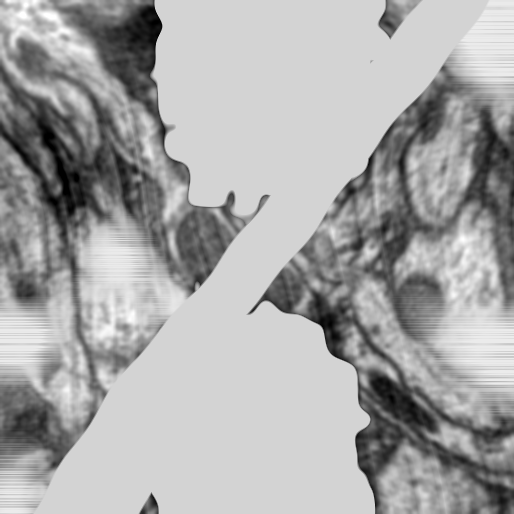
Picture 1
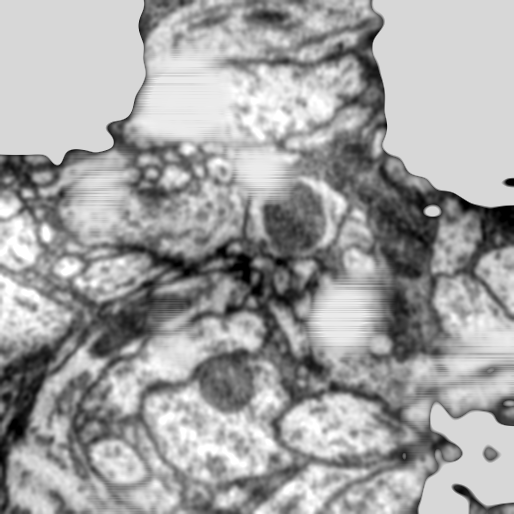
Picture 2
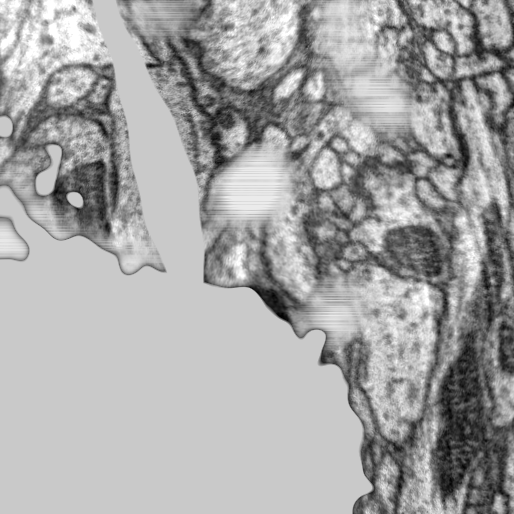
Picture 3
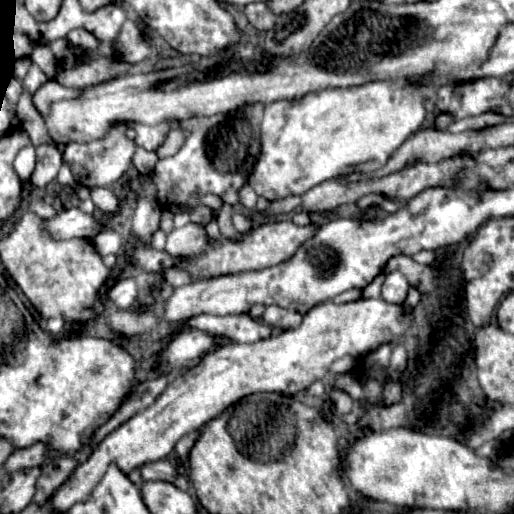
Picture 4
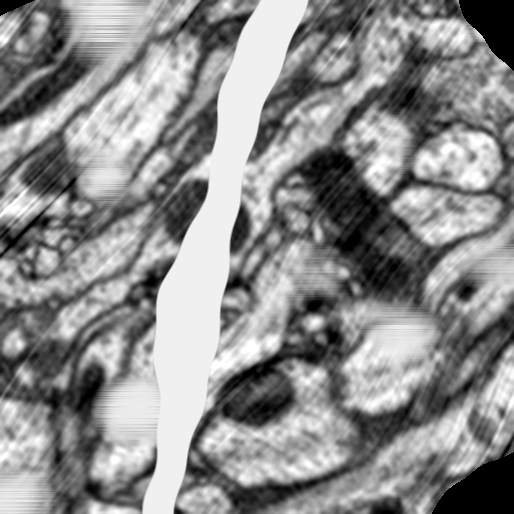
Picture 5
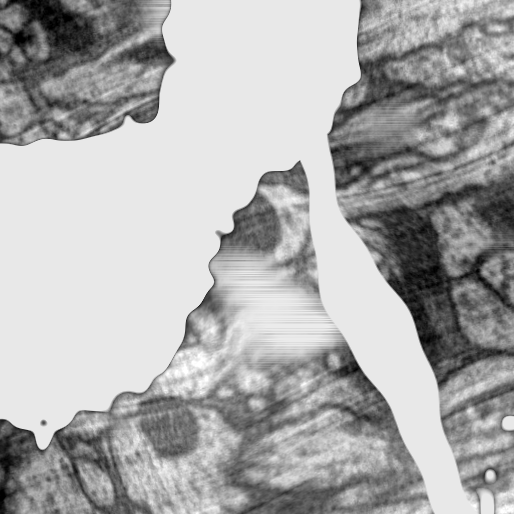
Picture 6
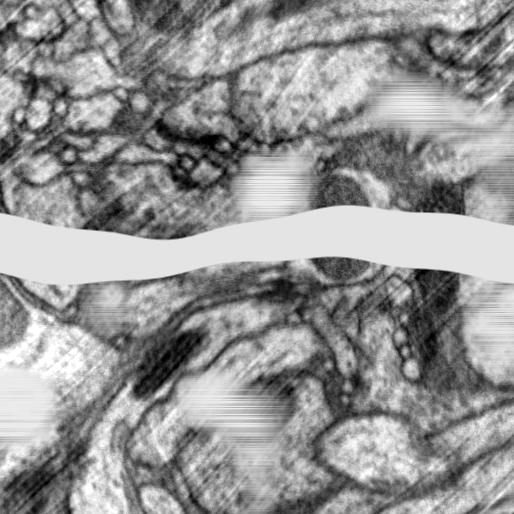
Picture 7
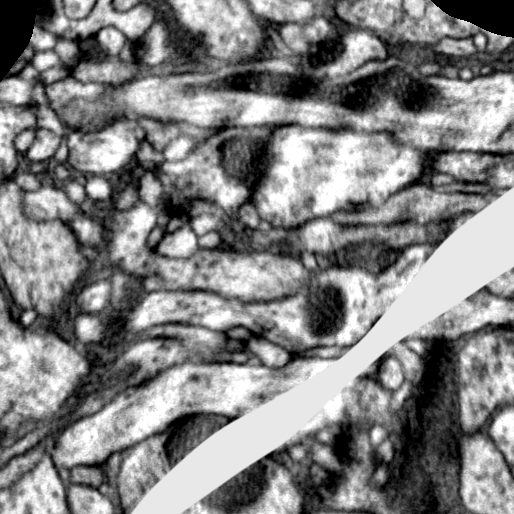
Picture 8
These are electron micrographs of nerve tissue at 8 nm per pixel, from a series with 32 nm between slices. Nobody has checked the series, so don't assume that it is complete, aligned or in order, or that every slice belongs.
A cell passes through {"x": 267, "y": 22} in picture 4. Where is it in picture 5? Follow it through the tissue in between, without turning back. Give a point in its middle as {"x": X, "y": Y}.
{"x": 22, "y": 45}

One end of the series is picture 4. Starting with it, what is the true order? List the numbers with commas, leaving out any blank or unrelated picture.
4, 3, 8, 5, 6, 1, 7, 2

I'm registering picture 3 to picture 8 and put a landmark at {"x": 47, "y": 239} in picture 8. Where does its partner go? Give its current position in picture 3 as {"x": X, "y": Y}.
{"x": 365, "y": 40}

